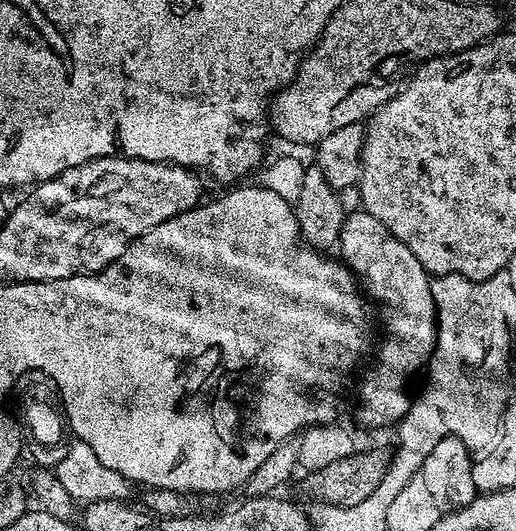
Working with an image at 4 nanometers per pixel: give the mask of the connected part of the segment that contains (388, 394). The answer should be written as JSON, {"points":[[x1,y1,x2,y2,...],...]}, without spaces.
{"points":[[362,207,344,216,337,242,338,251,342,264,355,274,360,286,365,287,366,296,376,306,380,305,377,317,387,328,383,333,383,342,377,345,379,362,375,369,364,375,359,385,359,421,371,429,383,429,386,425,395,427,406,415,413,400,412,394,407,394,407,380,428,364,435,347,432,278,425,267,421,267,417,255,413,255,401,239,394,237]]}

